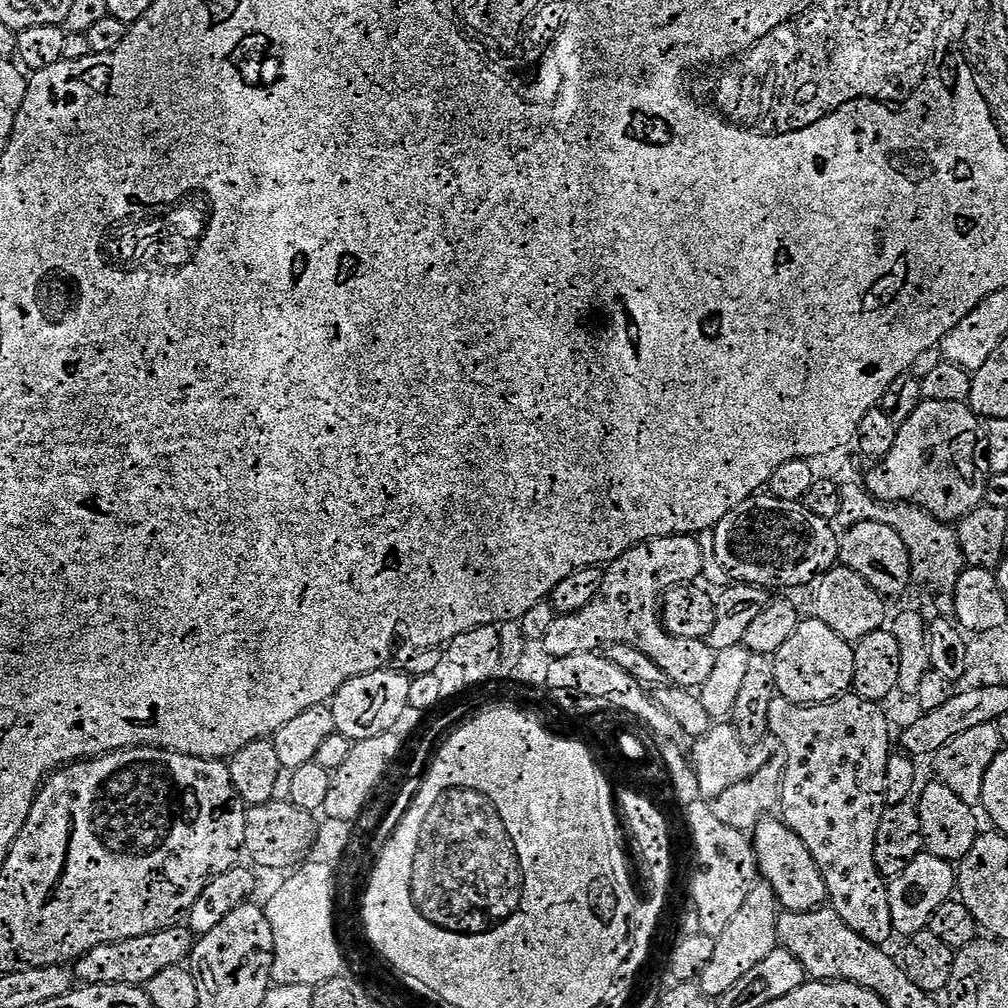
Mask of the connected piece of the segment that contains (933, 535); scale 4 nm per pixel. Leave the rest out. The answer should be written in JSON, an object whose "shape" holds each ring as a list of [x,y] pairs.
{"shape":[[[853,482],[840,485],[842,502],[838,505],[835,523],[841,529],[854,526],[858,522],[882,522],[882,526],[890,526],[890,530],[898,533],[898,538],[906,542],[906,550],[912,563],[912,578],[924,588],[933,588],[933,593],[949,592],[956,587],[958,578],[966,569],[962,546],[958,542],[958,534],[951,523],[934,518],[925,508],[917,504],[887,504],[884,500],[874,498],[868,493],[863,483]]]}

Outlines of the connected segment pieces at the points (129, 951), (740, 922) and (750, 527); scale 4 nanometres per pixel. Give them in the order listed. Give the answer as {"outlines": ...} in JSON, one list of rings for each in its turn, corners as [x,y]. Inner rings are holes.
{"outlines":[[[[187,927],[163,928],[161,932],[151,932],[138,938],[126,938],[94,946],[94,950],[76,957],[74,976],[81,985],[113,984],[139,988],[146,986],[150,978],[155,978],[160,971],[170,970],[170,966],[183,965],[191,957],[193,947],[194,937]]],[[[756,883],[750,894],[746,894],[746,902],[742,902],[738,914],[734,914],[730,926],[726,926],[726,930],[722,930],[722,934],[716,937],[714,954],[710,958],[710,963],[706,965],[706,970],[702,970],[698,981],[704,993],[713,998],[726,994],[730,986],[735,986],[752,967],[758,966],[762,958],[766,958],[777,948],[777,915],[778,905],[774,890],[766,883]]],[[[757,494],[734,506],[734,510],[730,510],[730,514],[726,514],[726,518],[722,518],[722,522],[715,526],[714,550],[718,562],[722,562],[735,583],[752,584],[755,588],[765,590],[800,588],[808,583],[811,585],[840,559],[838,532],[829,521],[818,518],[818,514],[810,514],[801,501],[786,502],[770,494]]]]}

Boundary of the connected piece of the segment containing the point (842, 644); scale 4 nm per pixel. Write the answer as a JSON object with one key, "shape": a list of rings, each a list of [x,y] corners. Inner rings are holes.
{"shape":[[[815,618],[801,619],[799,626],[786,638],[786,646],[782,646],[775,654],[776,690],[779,695],[786,697],[795,704],[829,704],[837,700],[851,689],[854,678],[854,648],[849,641],[844,640],[826,622]]]}

